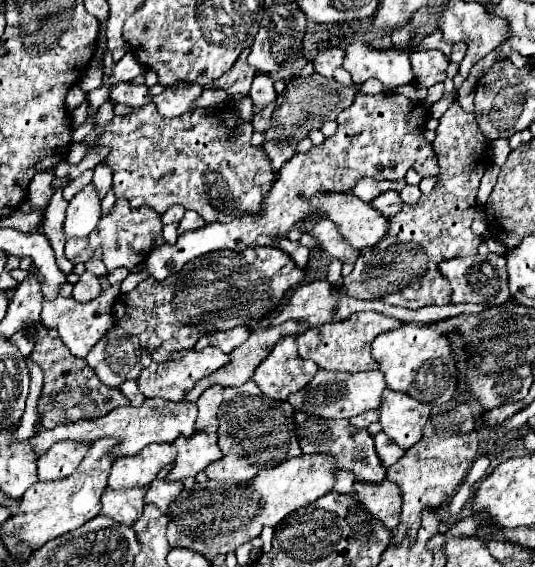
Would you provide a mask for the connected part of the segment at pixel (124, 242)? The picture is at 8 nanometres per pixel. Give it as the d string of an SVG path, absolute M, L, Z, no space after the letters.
M119 199L113 209L101 217L101 221L97 223L97 227L93 229L93 233L89 233L83 239L67 239L65 243L65 257L71 263L85 263L95 251L101 251L103 261L107 265L109 271L117 269L117 267L127 267L133 269L137 263L141 263L145 257L133 257L133 255L141 255L147 253L149 249L163 245L163 223L161 223L161 215L155 213L149 207L129 207L129 203L125 199Z

